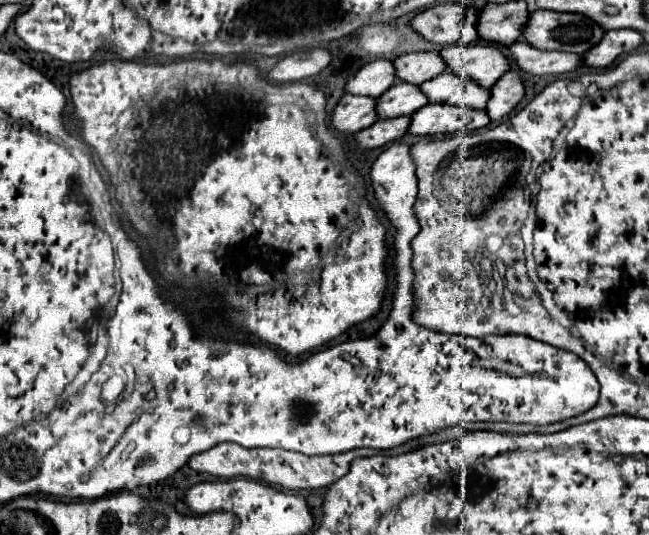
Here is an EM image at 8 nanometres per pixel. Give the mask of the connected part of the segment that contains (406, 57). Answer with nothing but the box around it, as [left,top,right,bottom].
[395,52,445,86]

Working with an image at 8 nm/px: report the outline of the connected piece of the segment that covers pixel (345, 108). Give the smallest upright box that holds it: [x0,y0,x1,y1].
[331,94,377,132]

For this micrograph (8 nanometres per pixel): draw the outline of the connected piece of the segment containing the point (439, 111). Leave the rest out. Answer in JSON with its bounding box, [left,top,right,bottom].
[409,104,489,136]

